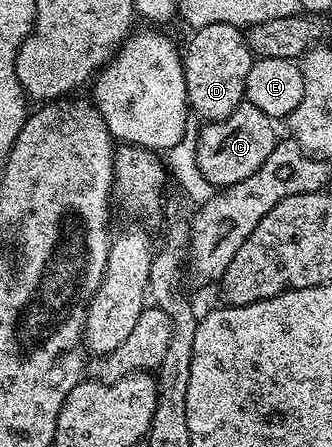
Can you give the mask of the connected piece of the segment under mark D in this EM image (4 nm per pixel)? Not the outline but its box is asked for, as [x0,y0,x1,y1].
[184,23,254,122]

